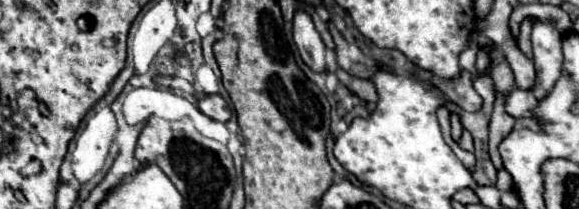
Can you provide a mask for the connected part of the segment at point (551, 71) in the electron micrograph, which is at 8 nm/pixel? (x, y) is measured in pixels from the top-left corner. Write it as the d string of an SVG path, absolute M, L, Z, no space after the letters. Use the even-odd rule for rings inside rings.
M535 23L531 41L537 69L533 95L541 99L557 81L557 75L561 75L561 33L551 23Z

